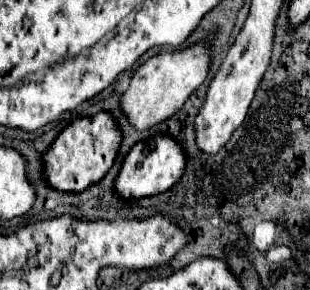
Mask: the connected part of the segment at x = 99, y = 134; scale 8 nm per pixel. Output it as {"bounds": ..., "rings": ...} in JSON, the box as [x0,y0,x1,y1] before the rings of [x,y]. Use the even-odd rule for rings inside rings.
{"bounds":[44,110,122,192],"rings":[[[102,110],[92,118],[74,120],[60,132],[50,150],[44,154],[48,184],[62,192],[82,192],[98,184],[114,166],[120,146],[122,146],[122,132],[112,112]]]}

